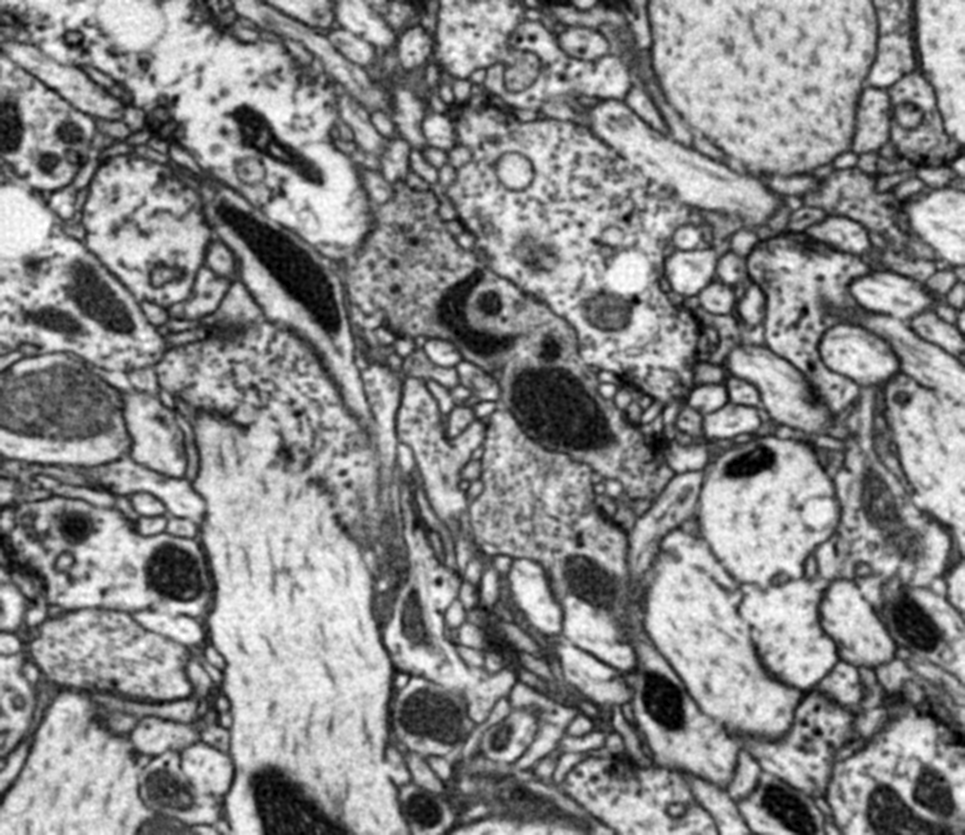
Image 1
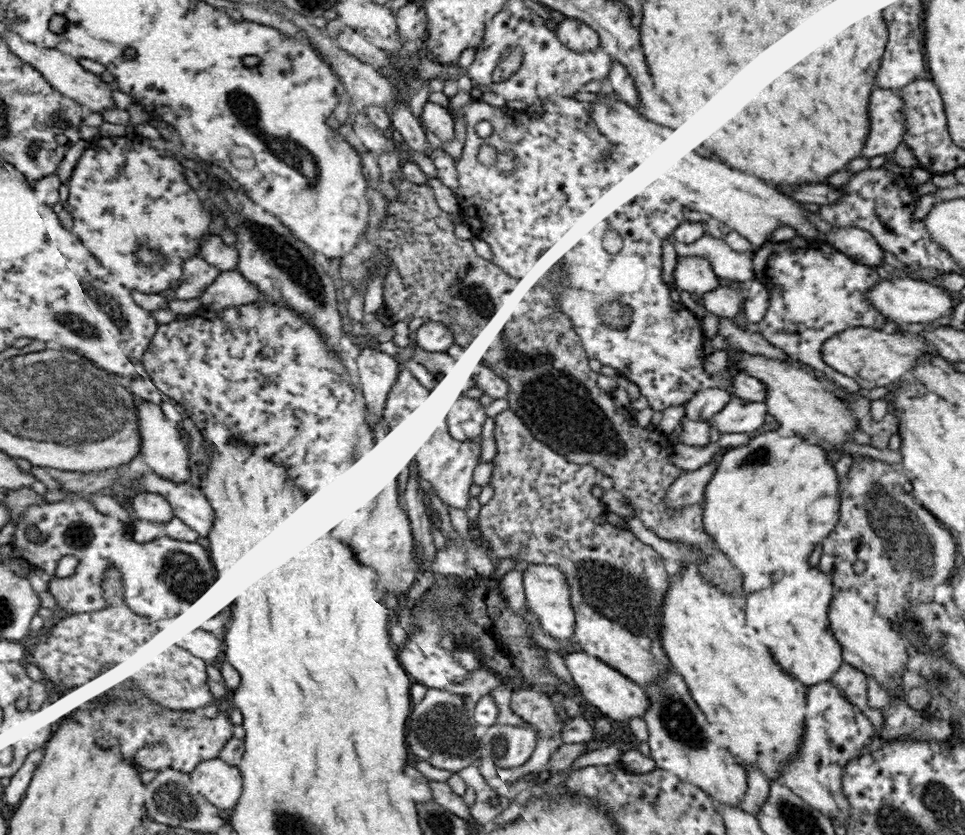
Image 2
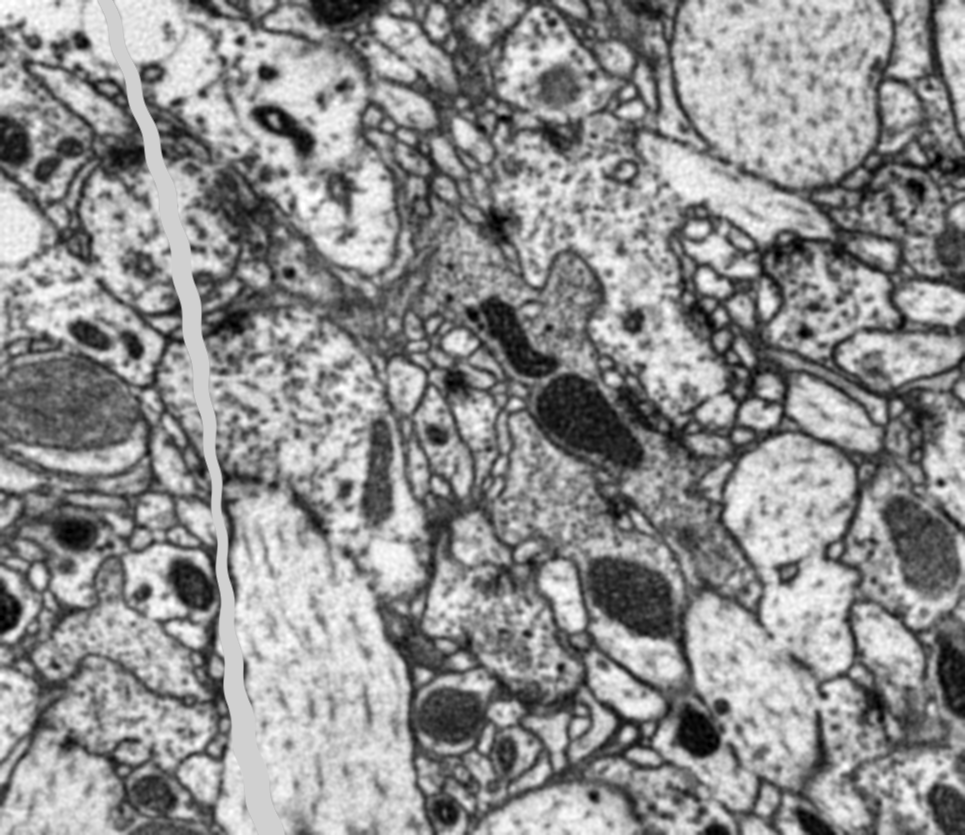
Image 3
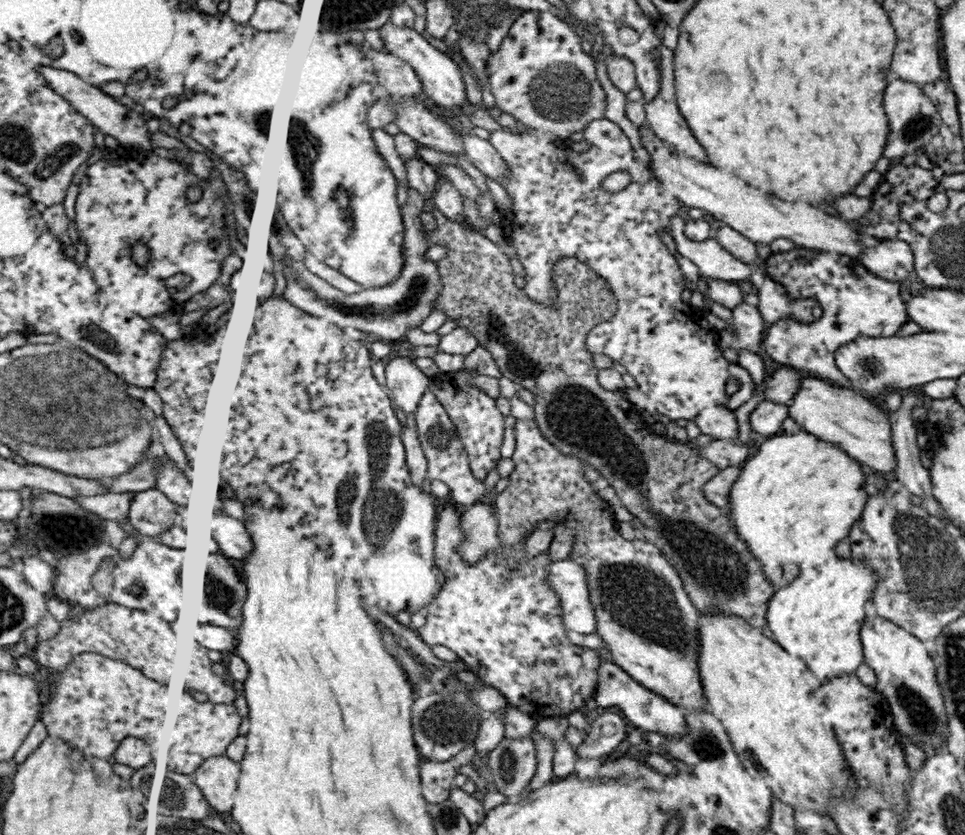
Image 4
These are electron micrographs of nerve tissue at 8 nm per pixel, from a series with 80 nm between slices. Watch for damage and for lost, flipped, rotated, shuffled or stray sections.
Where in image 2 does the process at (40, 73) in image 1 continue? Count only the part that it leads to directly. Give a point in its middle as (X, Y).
(68, 75)

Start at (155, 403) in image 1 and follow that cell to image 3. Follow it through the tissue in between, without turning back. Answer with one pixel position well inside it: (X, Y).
(169, 466)

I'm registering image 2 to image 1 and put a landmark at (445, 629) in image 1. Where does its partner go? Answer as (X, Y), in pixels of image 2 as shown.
(449, 633)

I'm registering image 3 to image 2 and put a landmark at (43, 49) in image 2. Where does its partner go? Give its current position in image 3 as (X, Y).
(52, 68)

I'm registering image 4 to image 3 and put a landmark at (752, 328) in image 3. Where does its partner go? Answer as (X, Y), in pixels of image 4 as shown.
(751, 330)

